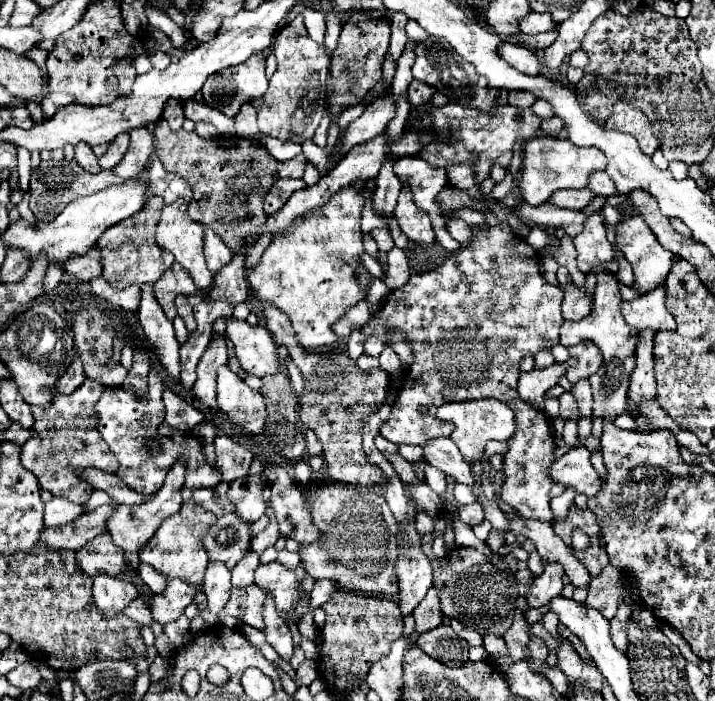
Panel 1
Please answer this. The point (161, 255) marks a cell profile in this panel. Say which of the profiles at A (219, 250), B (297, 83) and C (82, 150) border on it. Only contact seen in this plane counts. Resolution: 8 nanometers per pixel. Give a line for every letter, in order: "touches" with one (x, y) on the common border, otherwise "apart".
A: apart
B: apart
C: apart

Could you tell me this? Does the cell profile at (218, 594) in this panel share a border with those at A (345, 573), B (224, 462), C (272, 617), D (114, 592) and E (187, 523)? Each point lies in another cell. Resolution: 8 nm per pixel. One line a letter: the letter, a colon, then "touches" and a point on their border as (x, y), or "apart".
A: apart
B: apart
C: apart
D: apart
E: touches (204, 573)

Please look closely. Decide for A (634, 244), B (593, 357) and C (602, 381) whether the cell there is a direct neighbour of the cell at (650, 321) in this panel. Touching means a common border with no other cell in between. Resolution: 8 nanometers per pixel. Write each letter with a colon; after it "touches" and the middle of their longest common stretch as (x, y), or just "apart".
A: touches (652, 289)
B: apart
C: touches (625, 320)

